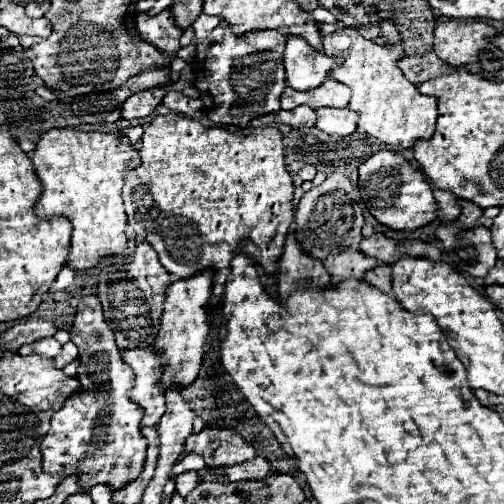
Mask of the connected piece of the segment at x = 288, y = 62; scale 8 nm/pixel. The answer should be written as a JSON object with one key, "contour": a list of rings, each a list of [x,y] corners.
{"contour":[[[288,38],[284,50],[284,68],[286,84],[294,90],[308,92],[324,84],[328,74],[342,64],[342,58],[326,56],[314,50],[302,38]]]}

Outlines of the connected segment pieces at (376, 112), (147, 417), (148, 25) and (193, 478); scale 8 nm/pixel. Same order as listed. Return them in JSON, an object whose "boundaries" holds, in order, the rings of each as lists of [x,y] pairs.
{"boundaries":[[[[390,20],[380,22],[382,36],[388,40],[386,46],[378,46],[372,40],[366,40],[356,28],[340,28],[338,40],[346,40],[346,60],[332,74],[334,80],[352,88],[350,110],[360,114],[358,128],[364,128],[368,136],[378,138],[382,144],[400,148],[412,148],[418,140],[430,140],[436,130],[436,98],[424,96],[418,88],[406,80],[398,68],[402,54],[402,40],[396,26]]],[[[134,348],[124,350],[122,360],[134,372],[134,386],[130,392],[130,400],[144,408],[144,418],[140,426],[156,426],[166,412],[164,392],[158,388],[160,380],[160,360],[152,348]]],[[[162,10],[158,16],[152,18],[136,18],[136,30],[142,40],[156,46],[166,56],[174,56],[180,50],[180,36],[182,30],[174,26],[174,18],[170,10]]],[[[195,471],[178,474],[176,480],[174,480],[174,484],[176,484],[176,494],[180,494],[180,496],[186,498],[194,490],[194,486],[198,484],[198,474]]]]}

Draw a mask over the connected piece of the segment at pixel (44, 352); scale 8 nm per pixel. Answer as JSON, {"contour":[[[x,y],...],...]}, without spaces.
{"contour":[[[44,338],[44,340],[38,340],[38,342],[32,342],[32,344],[26,344],[18,350],[18,354],[22,356],[28,356],[32,352],[44,356],[44,358],[54,358],[58,352],[62,350],[62,344],[56,342],[54,338]]]}

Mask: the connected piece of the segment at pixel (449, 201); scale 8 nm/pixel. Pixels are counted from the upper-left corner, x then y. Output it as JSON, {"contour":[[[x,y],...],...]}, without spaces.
{"contour":[[[434,190],[434,198],[438,202],[438,220],[440,222],[454,222],[460,216],[460,206],[454,194],[446,190]]]}

